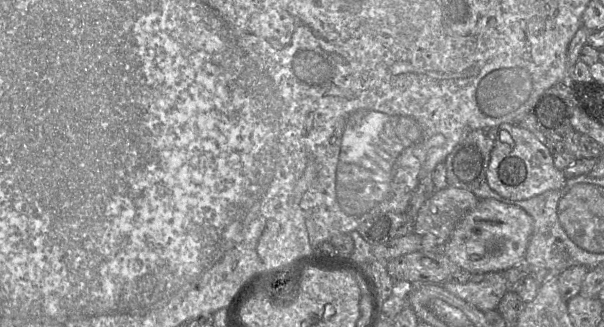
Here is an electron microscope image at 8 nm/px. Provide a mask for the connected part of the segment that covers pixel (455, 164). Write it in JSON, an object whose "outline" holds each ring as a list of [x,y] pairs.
{"outline":[[[480,128],[468,133],[445,160],[448,185],[471,192],[487,181],[486,172],[496,129]]]}

